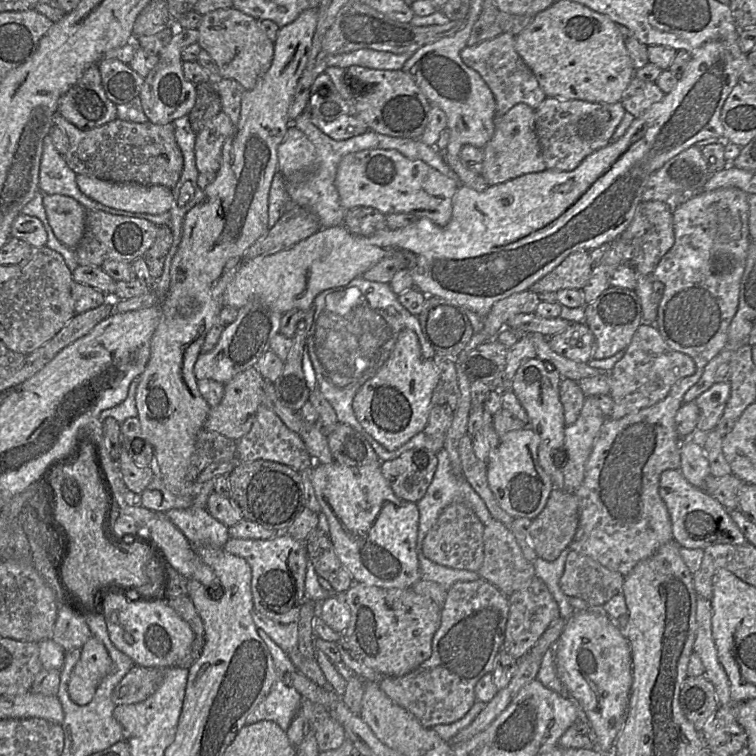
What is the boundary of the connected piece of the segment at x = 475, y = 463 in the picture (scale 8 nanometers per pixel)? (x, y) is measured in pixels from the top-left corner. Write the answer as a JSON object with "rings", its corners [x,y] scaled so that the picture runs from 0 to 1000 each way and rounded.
{"rings":[[[619,573],[607,583],[606,601],[611,615],[612,630],[640,663],[651,685],[675,698],[680,685],[661,671],[651,652],[644,634],[644,612],[630,604],[626,597],[624,578]]]}

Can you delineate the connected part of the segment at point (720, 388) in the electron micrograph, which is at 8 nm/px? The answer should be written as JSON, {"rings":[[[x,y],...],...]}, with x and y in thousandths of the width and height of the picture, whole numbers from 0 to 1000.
{"rings":[[[964,505],[946,507],[918,530],[925,540],[922,569],[939,571],[946,567],[964,528]]]}

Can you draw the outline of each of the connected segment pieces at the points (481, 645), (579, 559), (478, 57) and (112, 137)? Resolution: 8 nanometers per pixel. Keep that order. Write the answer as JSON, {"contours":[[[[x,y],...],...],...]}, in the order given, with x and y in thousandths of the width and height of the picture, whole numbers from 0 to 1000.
{"contours":[[[[634,765],[604,770],[591,780],[583,804],[583,824],[571,847],[571,865],[549,886],[534,894],[507,894],[503,910],[524,931],[541,940],[562,963],[597,958],[612,950],[631,927],[628,906],[644,890],[651,890],[657,865],[664,857],[675,810],[673,791],[655,774]]],[[[755,728],[749,738],[739,769],[743,783],[751,790],[772,794],[782,803],[796,803],[811,788],[823,784],[825,762],[795,747],[784,738]]],[[[664,44],[631,60],[615,61],[608,75],[619,89],[634,97],[651,120],[657,153],[669,151],[687,136],[697,138],[709,147],[724,128],[705,95],[683,69],[681,48],[675,44]]],[[[74,149],[71,167],[81,169],[91,184],[91,197],[83,205],[89,218],[103,231],[111,230],[153,242],[180,242],[187,245],[214,245],[229,250],[242,225],[242,205],[234,192],[228,163],[210,165],[200,161],[180,163],[152,159],[122,171],[106,171]]]]}

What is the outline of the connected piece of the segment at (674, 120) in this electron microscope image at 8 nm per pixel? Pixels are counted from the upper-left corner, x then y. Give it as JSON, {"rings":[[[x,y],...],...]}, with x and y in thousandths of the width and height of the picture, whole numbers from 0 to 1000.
{"rings":[[[938,54],[925,62],[918,70],[910,83],[903,98],[897,103],[893,115],[878,128],[851,148],[845,155],[840,155],[827,177],[813,188],[806,188],[800,194],[796,194],[780,205],[778,205],[769,217],[754,226],[738,226],[722,224],[712,229],[701,229],[687,233],[681,237],[673,238],[668,242],[647,246],[643,251],[632,254],[615,245],[608,245],[599,261],[598,286],[590,299],[577,298],[566,288],[556,287],[546,296],[530,303],[511,302],[491,312],[476,312],[464,308],[456,298],[446,298],[439,300],[423,302],[419,307],[407,315],[394,320],[382,329],[366,333],[364,336],[341,339],[328,345],[323,345],[308,369],[302,376],[296,392],[296,405],[308,405],[313,409],[325,403],[331,398],[345,398],[364,411],[373,415],[388,410],[399,410],[406,413],[417,393],[427,384],[456,378],[467,369],[479,366],[479,362],[501,348],[507,341],[522,333],[530,333],[540,344],[540,357],[544,361],[548,373],[548,381],[561,388],[563,392],[579,392],[595,397],[611,405],[615,410],[624,410],[635,418],[643,418],[648,407],[652,407],[656,399],[669,394],[680,388],[687,388],[698,384],[726,362],[731,356],[741,351],[754,336],[765,332],[780,332],[795,325],[799,321],[808,321],[812,319],[836,292],[840,279],[849,266],[848,261],[858,234],[870,224],[873,224],[882,213],[892,206],[918,193],[926,185],[937,183],[950,183],[955,187],[958,184],[958,169],[952,160],[952,151],[955,140],[968,120],[968,118],[979,110],[976,82],[971,79],[963,62],[952,54]]]}

